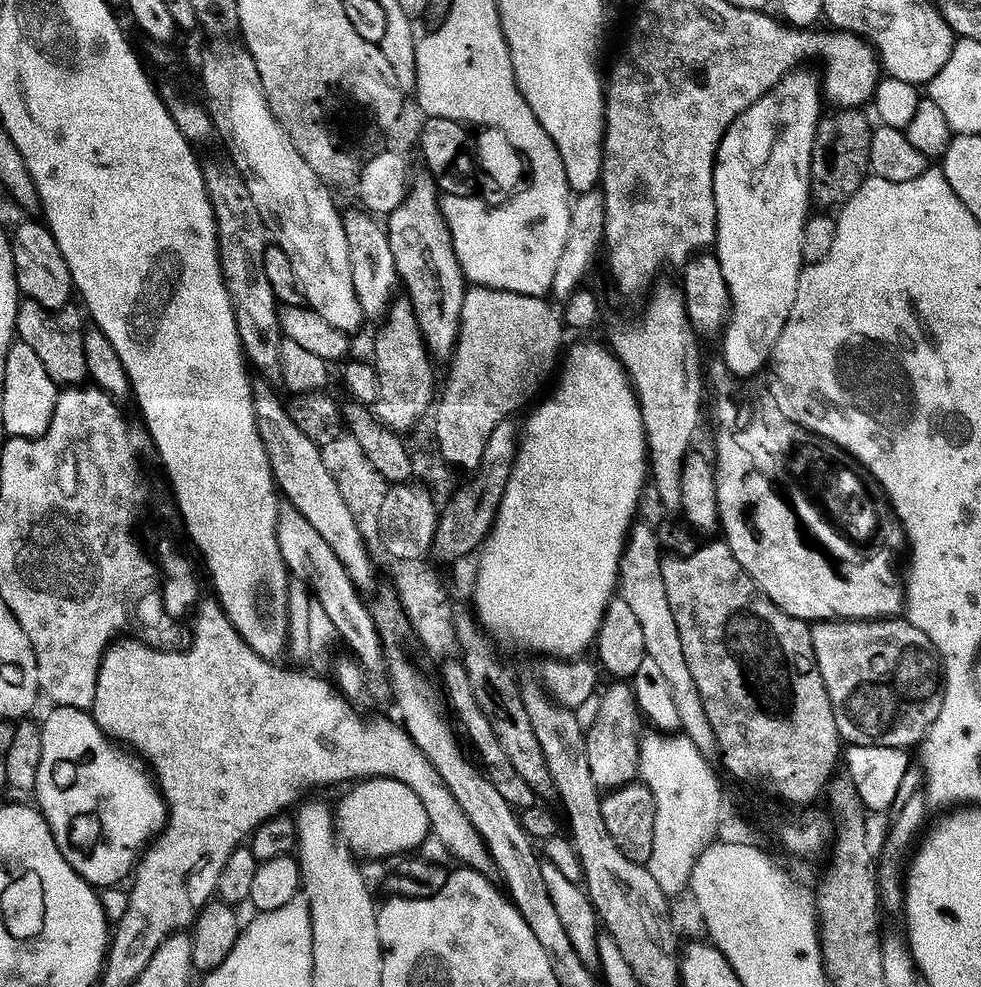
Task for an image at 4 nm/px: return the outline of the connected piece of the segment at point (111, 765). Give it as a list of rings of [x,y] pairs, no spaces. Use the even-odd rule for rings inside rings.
[[[56,706],[51,710],[53,712],[40,724],[42,762],[38,762],[38,778],[34,789],[35,807],[46,818],[54,834],[54,842],[58,850],[62,850],[66,862],[70,862],[73,870],[87,884],[97,890],[119,885],[119,880],[129,879],[138,859],[138,849],[153,835],[151,822],[140,821],[135,806],[131,804],[132,796],[128,793],[128,780],[138,779],[140,768],[132,760],[123,764],[116,757],[109,737],[100,729],[91,711],[74,706]]]

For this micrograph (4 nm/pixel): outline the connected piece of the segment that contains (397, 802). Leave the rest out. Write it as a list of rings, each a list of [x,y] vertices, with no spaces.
[[[376,774],[371,778],[361,779],[352,786],[334,804],[334,827],[339,839],[353,853],[356,851],[357,857],[369,856],[372,860],[380,860],[383,856],[396,856],[399,852],[412,854],[424,839],[429,839],[428,815],[424,805],[406,782],[391,774]]]

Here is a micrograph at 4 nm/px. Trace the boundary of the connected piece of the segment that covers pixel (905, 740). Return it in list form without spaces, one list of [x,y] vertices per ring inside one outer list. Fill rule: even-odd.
[[[907,618],[877,620],[822,620],[811,625],[814,658],[830,694],[834,722],[841,741],[862,746],[890,746],[905,750],[919,745],[930,723],[924,713],[938,692],[942,680],[940,661],[930,638]]]

